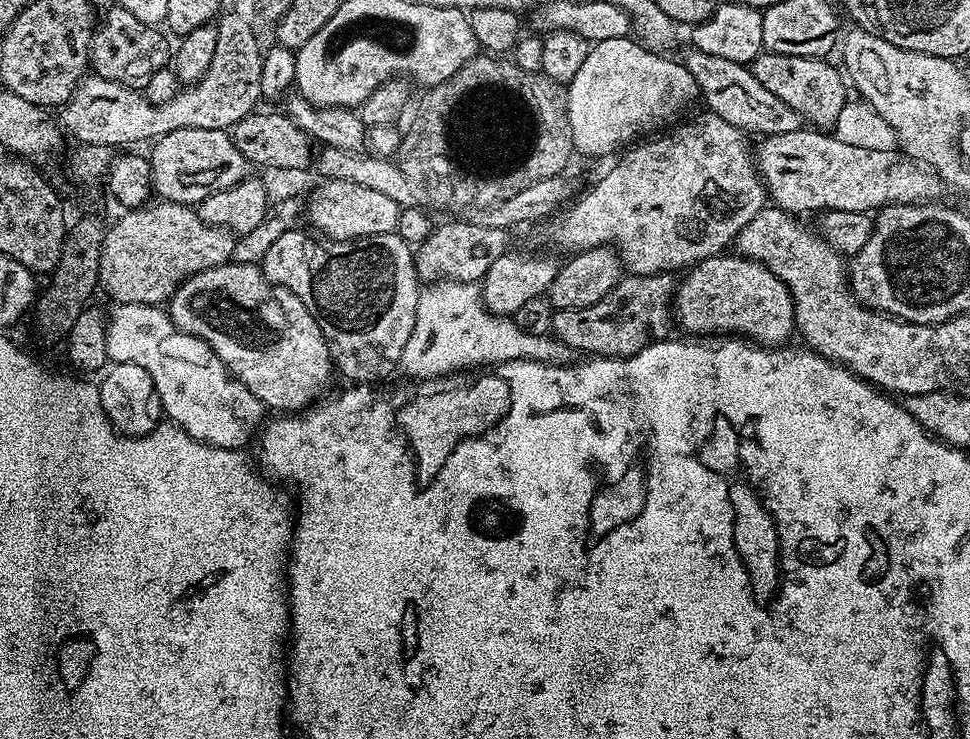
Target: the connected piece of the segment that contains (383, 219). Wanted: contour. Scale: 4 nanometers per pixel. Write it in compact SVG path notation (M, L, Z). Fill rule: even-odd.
M324 180L321 188L309 199L306 204L306 216L312 219L311 227L317 233L330 236L334 240L356 240L360 236L373 236L383 232L394 232L400 221L401 205L394 202L394 198L386 198L379 190L370 190L370 186L358 186L358 182L345 180Z

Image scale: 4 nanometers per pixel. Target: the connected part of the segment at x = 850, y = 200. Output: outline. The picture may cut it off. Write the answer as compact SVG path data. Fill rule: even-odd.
M801 130L790 134L765 136L759 143L760 145L755 145L754 148L754 163L766 185L767 195L775 207L793 214L823 214L834 210L871 213L887 204L936 202L943 197L940 195L946 192L944 181L931 168L917 164L909 156L896 150L864 150L859 146L850 146L849 143L840 142L835 134L824 130Z

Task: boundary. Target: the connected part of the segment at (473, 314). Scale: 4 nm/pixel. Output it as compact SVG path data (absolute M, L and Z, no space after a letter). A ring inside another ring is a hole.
M437 280L421 291L414 330L410 334L410 342L406 342L406 350L402 350L399 362L399 367L402 372L404 368L406 375L417 376L415 379L420 382L438 380L465 370L515 360L571 364L574 352L568 345L554 342L551 335L528 332L512 316L497 316L490 311L484 304L484 293L479 283Z

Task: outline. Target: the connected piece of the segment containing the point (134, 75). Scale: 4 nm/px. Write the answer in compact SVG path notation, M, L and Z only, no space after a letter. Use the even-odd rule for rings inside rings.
M113 6L105 16L103 13L102 23L92 33L91 71L128 88L143 90L146 82L150 82L150 74L154 74L154 70L162 70L170 64L170 44L168 48L168 40L160 31L157 25L134 18L130 10Z

